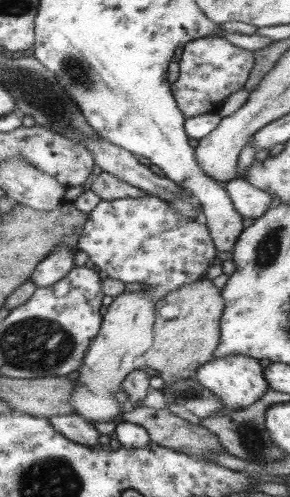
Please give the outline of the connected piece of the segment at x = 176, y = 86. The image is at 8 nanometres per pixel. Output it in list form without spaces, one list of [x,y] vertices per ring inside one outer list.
[[[218,35],[197,38],[183,46],[179,64],[179,75],[170,90],[177,107],[185,117],[202,113],[217,113],[223,100],[232,92],[243,88],[252,70],[252,51],[230,44]]]

